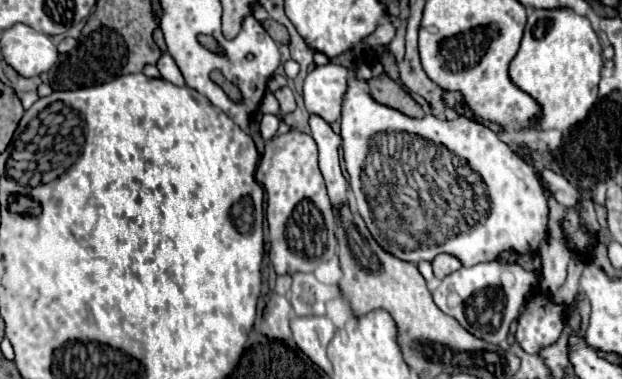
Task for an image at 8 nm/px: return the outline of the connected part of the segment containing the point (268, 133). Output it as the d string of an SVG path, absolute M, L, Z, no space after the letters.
M266 114L266 116L262 118L262 124L260 124L262 138L264 138L264 140L272 140L272 138L274 138L274 134L276 134L276 130L278 130L278 124L280 124L280 120L278 120L276 116Z

